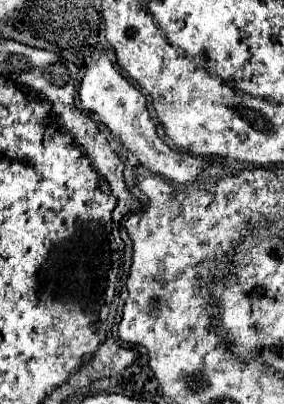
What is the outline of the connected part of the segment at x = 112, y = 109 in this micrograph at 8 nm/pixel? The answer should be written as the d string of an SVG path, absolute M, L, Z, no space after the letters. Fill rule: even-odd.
M100 55L92 65L88 65L80 83L80 101L82 101L82 107L88 111L94 111L102 119L102 123L112 131L112 135L116 135L152 173L164 175L166 179L180 185L190 185L208 167L208 163L202 157L192 157L188 153L180 155L172 151L156 135L154 121L150 119L150 113L146 109L146 97L118 73L114 63L106 55Z

